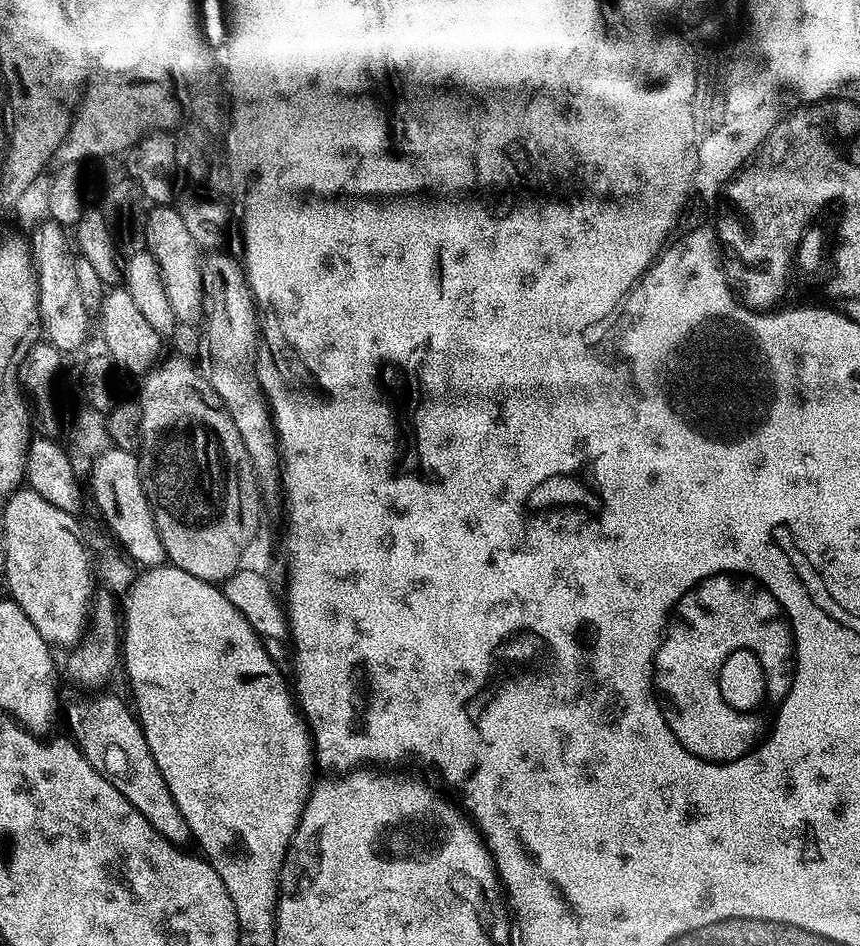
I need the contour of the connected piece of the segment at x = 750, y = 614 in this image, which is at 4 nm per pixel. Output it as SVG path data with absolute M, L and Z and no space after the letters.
M743 574L708 576L701 584L695 584L672 609L663 636L668 640L724 640L724 652L729 658L735 657L743 648L753 652L764 675L764 688L773 702L786 698L796 673L796 640L788 617L779 602L757 580Z

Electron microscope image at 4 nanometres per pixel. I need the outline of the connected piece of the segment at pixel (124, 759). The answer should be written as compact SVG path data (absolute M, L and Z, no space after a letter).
M93 695L93 700L84 700L68 708L71 735L80 753L96 772L104 773L114 790L118 790L118 794L122 794L162 838L177 846L186 845L192 840L192 831L186 818L182 818L182 810L178 810L178 802L174 802L170 794L170 786L166 786L166 778L162 778L162 770L158 770L158 762L154 762L154 754L150 754L139 719L118 697L104 695Z

